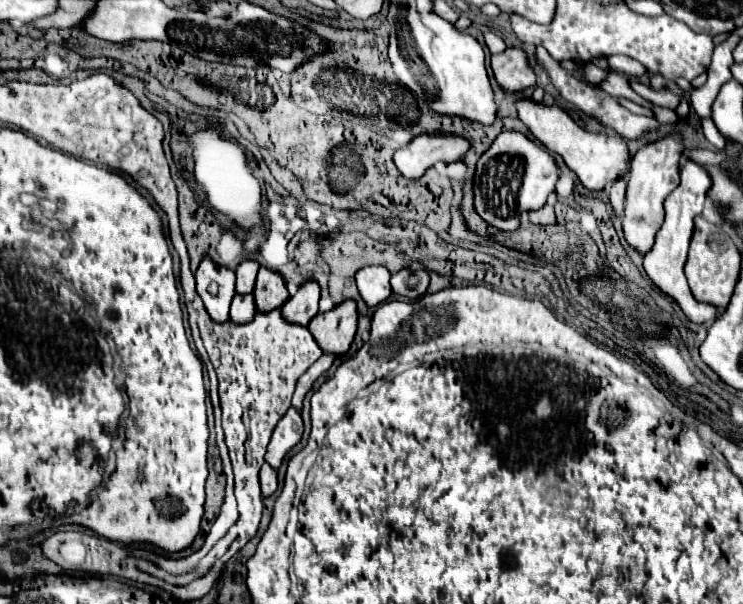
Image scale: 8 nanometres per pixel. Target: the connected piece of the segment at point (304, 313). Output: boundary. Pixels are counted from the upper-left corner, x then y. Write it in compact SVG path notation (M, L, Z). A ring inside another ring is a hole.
M309 281L299 291L287 299L287 303L281 307L281 315L287 323L295 325L307 325L317 315L317 303L319 303L319 287L317 283Z

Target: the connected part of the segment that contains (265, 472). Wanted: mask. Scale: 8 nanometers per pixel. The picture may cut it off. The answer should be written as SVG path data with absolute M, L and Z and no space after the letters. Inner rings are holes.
M263 463L259 471L259 481L261 481L263 497L271 497L277 491L277 471L273 471L267 463Z

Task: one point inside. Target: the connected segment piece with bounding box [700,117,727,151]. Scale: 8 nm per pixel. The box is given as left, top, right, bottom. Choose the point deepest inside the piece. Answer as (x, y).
(711, 133)

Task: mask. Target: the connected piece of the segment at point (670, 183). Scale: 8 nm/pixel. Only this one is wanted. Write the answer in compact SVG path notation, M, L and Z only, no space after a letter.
M673 133L667 139L651 143L637 151L631 159L631 171L627 177L627 205L623 217L623 235L627 245L631 245L641 255L647 255L655 243L655 235L663 223L663 201L679 183L679 161L681 161L681 139Z

